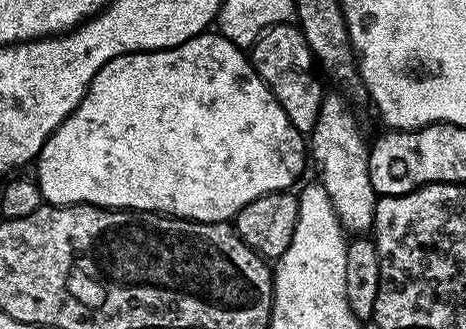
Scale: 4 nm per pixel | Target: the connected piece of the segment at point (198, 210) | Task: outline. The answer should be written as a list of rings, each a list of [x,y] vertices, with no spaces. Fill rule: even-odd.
[[[207,30],[201,36],[194,36],[188,42],[184,42],[175,48],[162,48],[159,52],[126,52],[122,56],[112,58],[112,62],[108,62],[99,70],[92,78],[90,89],[84,94],[84,98],[80,102],[80,106],[69,118],[57,128],[51,136],[46,139],[45,146],[42,151],[38,153],[36,167],[38,167],[38,176],[36,175],[36,183],[42,192],[43,201],[47,204],[97,204],[100,208],[121,208],[123,210],[133,210],[135,212],[161,212],[168,216],[179,216],[185,220],[195,220],[196,222],[230,222],[237,216],[238,212],[244,207],[252,203],[256,198],[260,198],[269,192],[284,192],[293,189],[295,186],[294,179],[302,172],[302,167],[305,166],[306,160],[308,161],[308,144],[304,139],[303,133],[296,130],[296,126],[292,126],[292,122],[288,118],[288,114],[284,114],[284,110],[280,106],[280,102],[272,94],[272,90],[260,78],[260,74],[254,65],[250,62],[250,57],[239,45],[227,38],[224,34],[218,36],[214,30]]]

